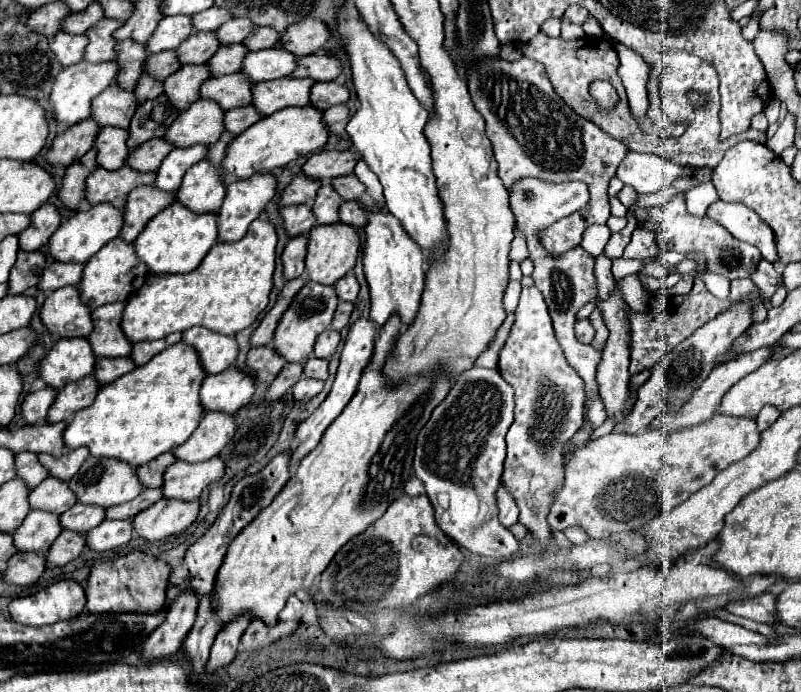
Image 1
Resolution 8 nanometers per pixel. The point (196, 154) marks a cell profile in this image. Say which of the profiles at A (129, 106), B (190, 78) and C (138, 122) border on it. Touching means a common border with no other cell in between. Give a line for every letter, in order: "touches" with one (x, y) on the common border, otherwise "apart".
A: apart
B: apart
C: apart

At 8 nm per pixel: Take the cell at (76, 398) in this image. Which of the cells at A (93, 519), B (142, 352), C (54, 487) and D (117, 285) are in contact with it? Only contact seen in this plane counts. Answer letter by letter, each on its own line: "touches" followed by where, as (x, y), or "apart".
A: apart
B: apart
C: apart
D: apart

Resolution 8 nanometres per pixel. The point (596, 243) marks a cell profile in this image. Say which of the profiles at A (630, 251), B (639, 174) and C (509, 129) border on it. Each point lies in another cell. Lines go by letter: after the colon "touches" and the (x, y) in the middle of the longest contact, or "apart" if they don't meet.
A: apart
B: apart
C: touches (586, 228)

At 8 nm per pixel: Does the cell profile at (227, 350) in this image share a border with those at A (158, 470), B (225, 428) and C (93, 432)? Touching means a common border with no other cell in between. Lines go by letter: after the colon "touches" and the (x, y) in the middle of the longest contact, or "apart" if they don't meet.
A: apart
B: apart
C: touches (197, 353)

